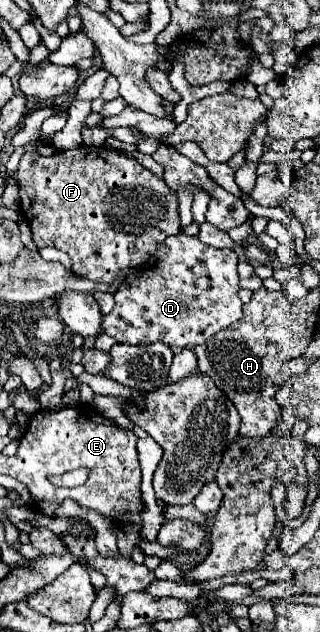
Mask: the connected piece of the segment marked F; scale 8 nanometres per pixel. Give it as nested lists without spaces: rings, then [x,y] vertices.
[[[80,147],[60,151],[52,157],[40,153],[24,153],[18,165],[20,187],[20,211],[28,219],[34,243],[42,247],[56,247],[70,255],[72,273],[86,277],[94,283],[112,285],[118,271],[126,267],[138,267],[156,251],[158,243],[166,237],[180,233],[178,201],[174,191],[160,181],[152,171],[142,167],[136,159],[104,147]]]

